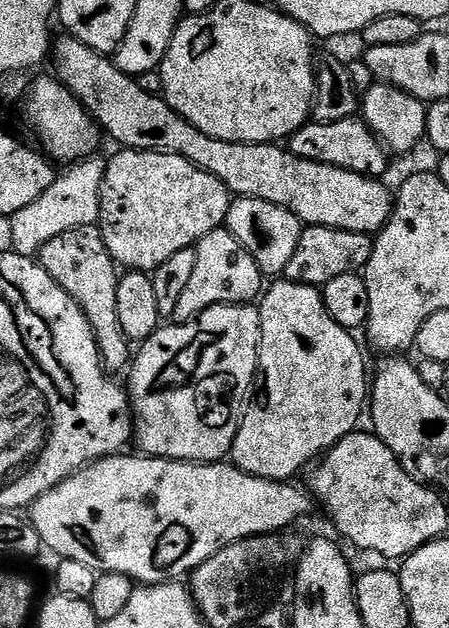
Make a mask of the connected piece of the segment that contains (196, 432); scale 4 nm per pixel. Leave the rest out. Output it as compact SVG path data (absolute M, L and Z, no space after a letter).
M256 304L213 305L194 317L192 321L169 323L158 327L145 341L140 342L138 351L132 358L127 370L127 392L133 414L133 437L142 454L150 457L165 457L169 461L191 461L194 463L221 463L232 454L235 435L241 426L241 415L247 405L247 398L255 384L257 376L257 344L261 341L261 310Z

